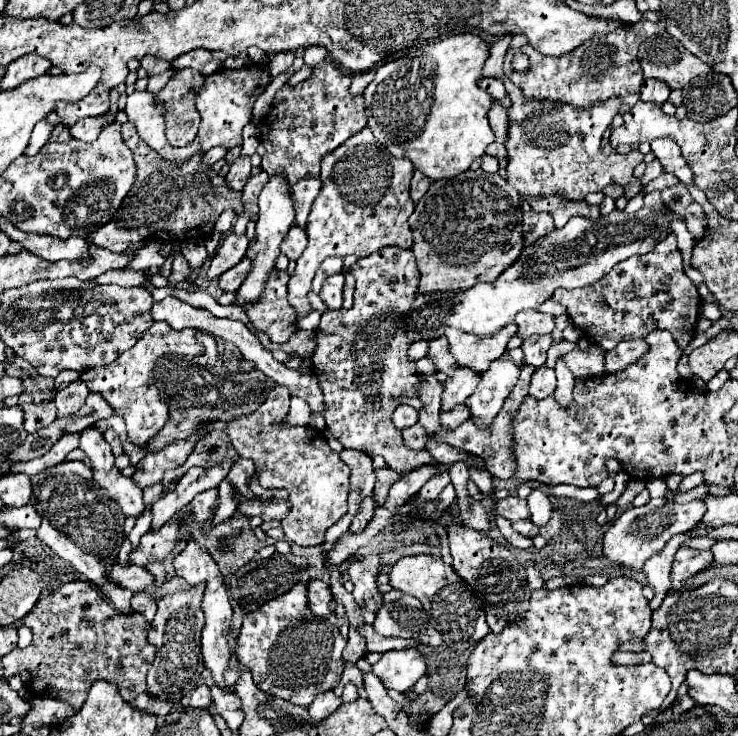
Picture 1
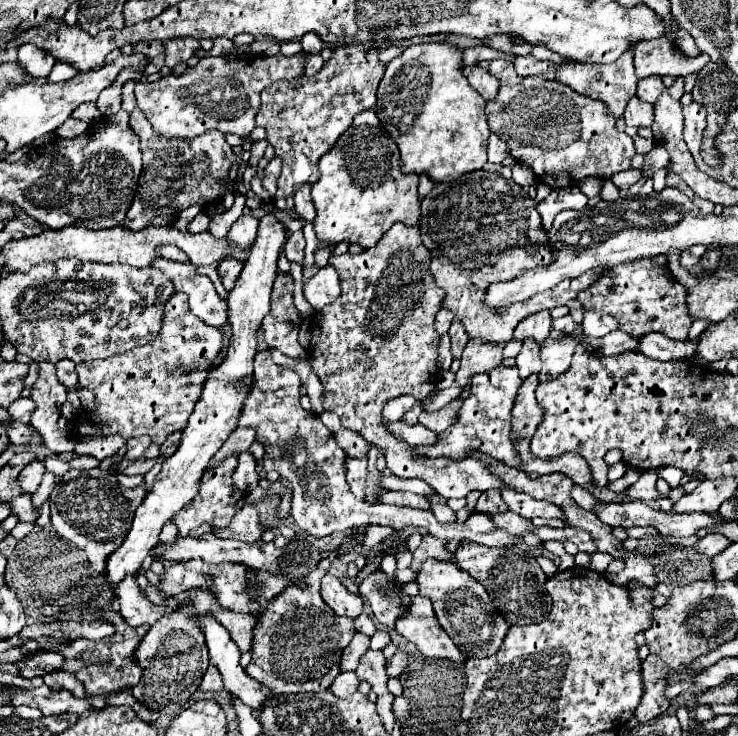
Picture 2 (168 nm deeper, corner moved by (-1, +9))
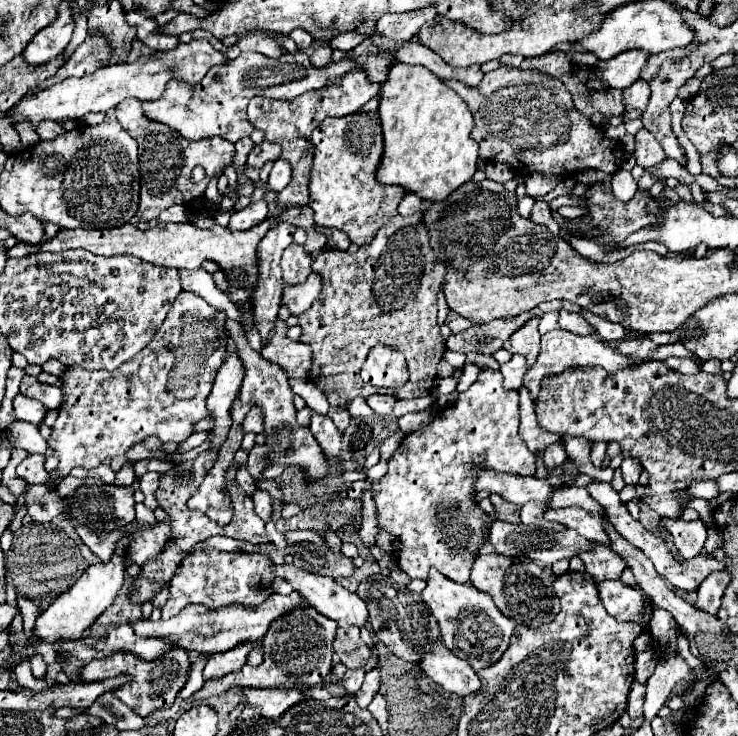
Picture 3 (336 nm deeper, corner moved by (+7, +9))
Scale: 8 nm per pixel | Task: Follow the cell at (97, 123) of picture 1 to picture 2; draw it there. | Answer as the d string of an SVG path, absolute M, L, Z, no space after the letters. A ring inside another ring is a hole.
M66 119L54 133L62 139L74 139L78 137L80 133L84 133L88 129L88 123L80 121L80 119Z

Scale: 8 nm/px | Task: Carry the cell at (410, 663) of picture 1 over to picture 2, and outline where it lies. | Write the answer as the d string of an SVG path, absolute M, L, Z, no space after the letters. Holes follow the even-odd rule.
M398 649L398 653L394 655L394 659L386 665L388 677L398 677L398 675L402 675L404 669L408 667L408 663L410 663L410 657L408 657L402 649Z

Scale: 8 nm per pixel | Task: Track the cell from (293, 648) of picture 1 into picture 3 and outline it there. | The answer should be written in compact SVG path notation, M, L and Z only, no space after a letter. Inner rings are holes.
M314 607L292 609L290 613L278 617L270 623L266 637L262 639L264 661L258 667L244 665L240 671L228 673L224 679L206 681L204 687L194 695L196 699L204 699L210 695L220 695L230 687L256 687L256 689L290 689L290 687L312 687L322 683L332 669L332 653L334 653L334 637L338 625L318 613Z

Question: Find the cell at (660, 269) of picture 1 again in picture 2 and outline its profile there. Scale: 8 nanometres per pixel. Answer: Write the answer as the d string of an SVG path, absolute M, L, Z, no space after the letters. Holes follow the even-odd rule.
M666 255L618 265L608 269L596 283L592 283L592 287L584 289L578 295L578 301L586 311L604 311L614 315L620 323L620 329L634 337L644 337L644 333L662 333L668 339L686 341L688 329L692 325L686 305L686 289L680 283L670 281L666 271Z

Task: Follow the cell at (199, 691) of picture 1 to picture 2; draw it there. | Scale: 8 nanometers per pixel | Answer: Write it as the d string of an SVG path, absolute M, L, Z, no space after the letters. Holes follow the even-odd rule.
M214 665L208 667L204 679L202 679L202 685L200 689L202 691L220 691L224 685L222 685L222 675L218 673L218 669L214 669Z

